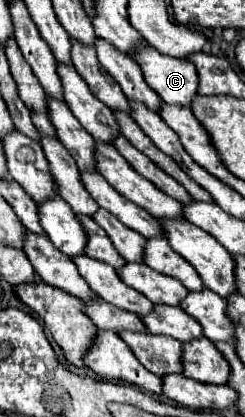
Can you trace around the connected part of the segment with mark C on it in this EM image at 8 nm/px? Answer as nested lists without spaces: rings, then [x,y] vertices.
[[[136,46],[132,58],[140,64],[148,86],[166,102],[188,106],[196,96],[198,74],[192,62],[158,54],[152,46]]]

